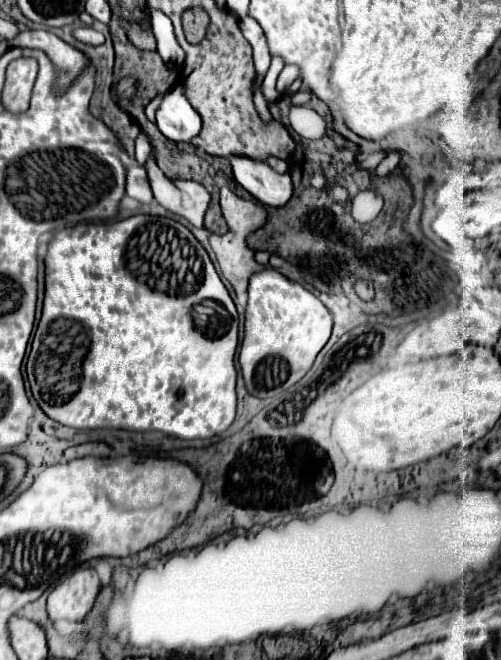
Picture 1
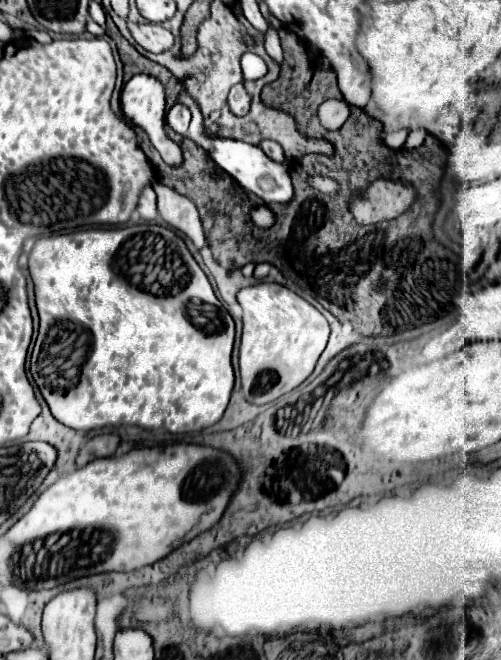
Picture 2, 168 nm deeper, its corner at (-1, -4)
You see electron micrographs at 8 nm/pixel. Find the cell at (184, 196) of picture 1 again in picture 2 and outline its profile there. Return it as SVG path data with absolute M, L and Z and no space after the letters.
M154 182L154 192L158 196L158 212L162 220L168 226L186 234L194 242L194 246L202 250L202 246L206 244L206 238L204 238L204 230L202 230L202 222L198 218L196 206L186 196L180 196L178 192L174 192L172 188L160 182Z

